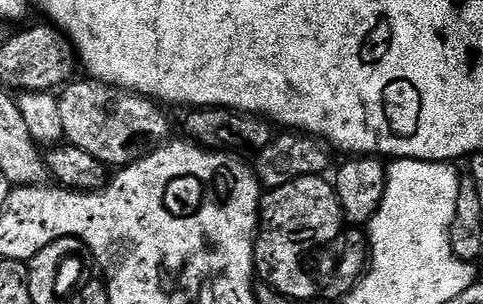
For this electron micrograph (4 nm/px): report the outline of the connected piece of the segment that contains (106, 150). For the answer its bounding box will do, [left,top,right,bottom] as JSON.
[58,78,172,169]

